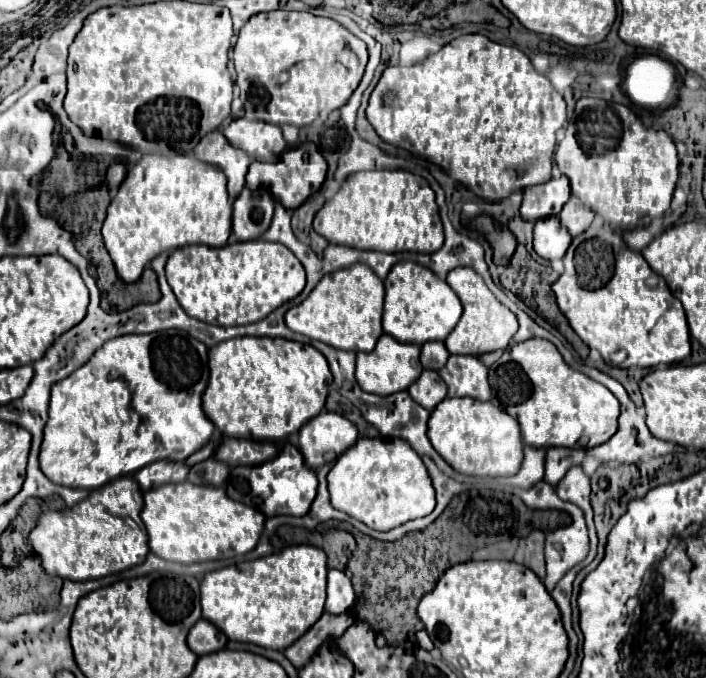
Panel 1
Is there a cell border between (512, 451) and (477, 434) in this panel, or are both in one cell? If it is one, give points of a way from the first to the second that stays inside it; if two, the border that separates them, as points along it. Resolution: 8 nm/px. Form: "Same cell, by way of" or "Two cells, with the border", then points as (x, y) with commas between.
Same cell, by way of (496, 434)

